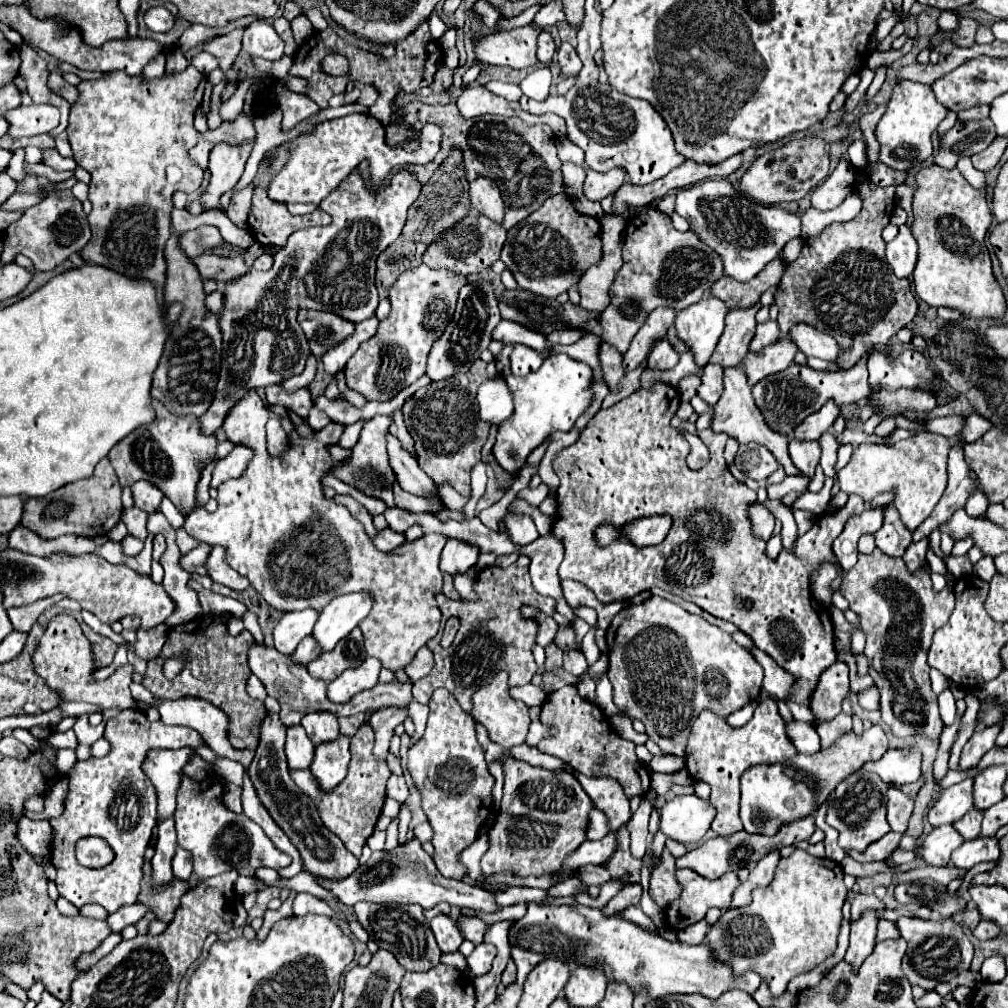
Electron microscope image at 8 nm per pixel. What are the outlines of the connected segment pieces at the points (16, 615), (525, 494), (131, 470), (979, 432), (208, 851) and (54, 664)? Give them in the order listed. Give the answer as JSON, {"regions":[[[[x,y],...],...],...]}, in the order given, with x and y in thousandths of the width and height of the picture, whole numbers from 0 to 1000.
{"regions":[[[[56,589],[56,593],[46,593],[46,595],[40,595],[40,597],[34,597],[32,601],[24,601],[24,603],[12,603],[8,605],[8,611],[12,615],[12,621],[18,625],[18,627],[28,627],[32,623],[32,619],[38,615],[38,611],[54,601],[58,595],[62,595],[63,589]]],[[[540,480],[534,482],[534,484],[520,484],[520,486],[516,486],[516,488],[512,490],[512,494],[518,494],[518,496],[530,500],[530,502],[536,502],[542,492],[544,492],[544,484],[542,484]]],[[[153,397],[155,417],[147,423],[139,423],[121,435],[107,450],[111,462],[117,466],[119,482],[131,482],[135,476],[147,476],[157,482],[183,510],[194,502],[194,480],[198,476],[198,462],[210,454],[214,444],[212,433],[200,433],[196,429],[194,413],[173,413],[157,397]]],[[[965,410],[958,416],[958,421],[950,434],[957,439],[967,438],[986,423],[981,417]]],[[[179,768],[179,772],[181,776],[175,788],[173,813],[177,819],[175,821],[177,839],[187,843],[192,853],[192,861],[187,871],[188,881],[194,881],[200,873],[226,863],[234,863],[242,867],[258,859],[278,863],[288,857],[289,852],[286,848],[274,843],[274,839],[270,839],[268,831],[264,831],[258,819],[254,819],[252,815],[246,815],[246,812],[242,812],[240,808],[232,808],[222,800],[220,774],[216,770],[208,768],[198,776],[187,772],[185,768]]],[[[58,609],[50,615],[44,631],[40,633],[40,639],[32,651],[34,665],[44,673],[44,677],[54,683],[62,685],[62,694],[77,694],[77,696],[91,696],[102,704],[105,702],[137,702],[137,696],[133,696],[129,688],[129,677],[131,677],[131,661],[123,661],[115,665],[107,675],[103,677],[91,677],[93,661],[91,661],[91,645],[87,633],[81,629],[79,619],[71,609]]]]}

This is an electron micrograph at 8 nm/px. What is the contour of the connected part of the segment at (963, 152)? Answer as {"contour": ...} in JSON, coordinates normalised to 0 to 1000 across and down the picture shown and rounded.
{"contour":[[[982,117],[976,119],[950,119],[944,129],[935,135],[933,147],[927,153],[927,163],[935,167],[946,167],[954,155],[964,155],[982,145],[988,137],[988,129]]]}

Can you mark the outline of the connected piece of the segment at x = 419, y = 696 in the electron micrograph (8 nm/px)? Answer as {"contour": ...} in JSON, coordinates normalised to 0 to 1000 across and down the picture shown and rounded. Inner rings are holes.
{"contour":[[[516,550],[516,554],[504,562],[494,563],[486,562],[474,567],[470,587],[474,589],[474,595],[446,595],[440,589],[433,591],[433,597],[438,605],[438,615],[442,617],[446,611],[452,611],[456,615],[456,623],[452,627],[450,637],[440,645],[437,641],[437,631],[433,629],[429,635],[425,635],[425,643],[431,649],[431,663],[429,667],[411,677],[409,690],[417,698],[425,698],[427,690],[435,683],[442,683],[454,698],[466,706],[468,704],[468,688],[478,681],[484,679],[486,673],[492,671],[492,667],[502,665],[506,669],[506,681],[518,681],[528,675],[528,671],[534,667],[534,661],[528,653],[528,641],[532,639],[532,617],[516,613],[516,601],[526,599],[532,603],[538,603],[542,609],[550,609],[552,597],[548,593],[536,591],[530,587],[526,569],[524,569],[526,554]]]}

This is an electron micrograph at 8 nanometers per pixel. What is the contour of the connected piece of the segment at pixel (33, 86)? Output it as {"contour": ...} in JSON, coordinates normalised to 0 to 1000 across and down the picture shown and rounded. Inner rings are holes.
{"contour":[[[22,44],[20,46],[20,58],[22,58],[22,65],[20,65],[20,75],[26,79],[27,92],[36,103],[52,103],[60,109],[60,121],[56,125],[56,129],[50,131],[50,135],[58,135],[60,131],[65,129],[65,119],[67,119],[67,111],[69,111],[69,103],[63,101],[63,97],[56,95],[48,85],[46,85],[46,77],[48,77],[48,67],[44,58],[32,50],[30,46]]]}

